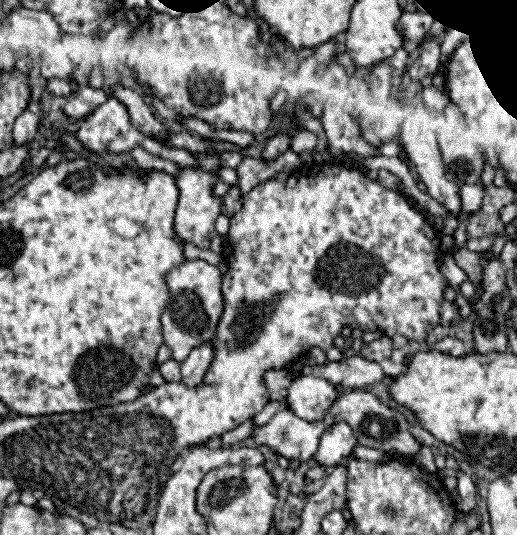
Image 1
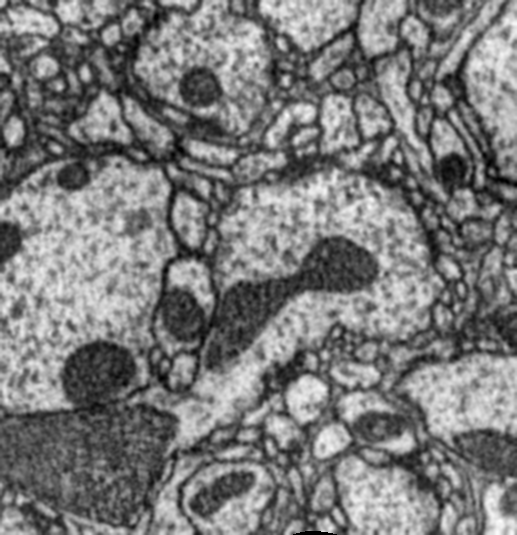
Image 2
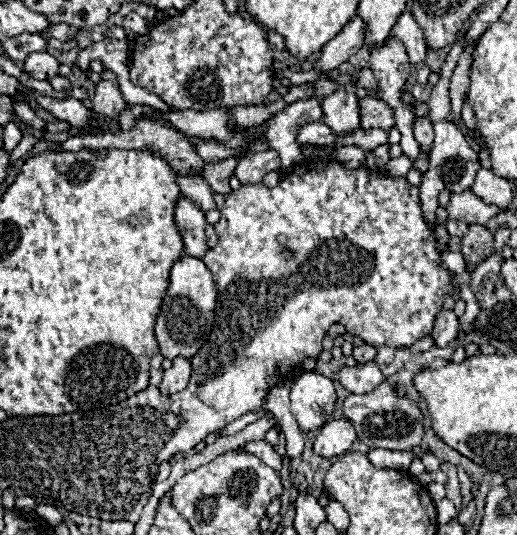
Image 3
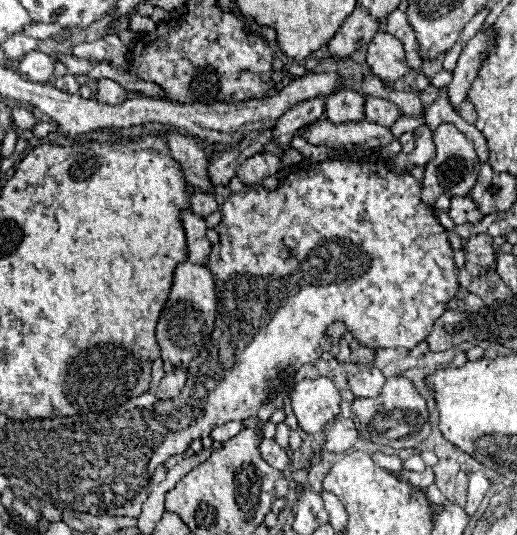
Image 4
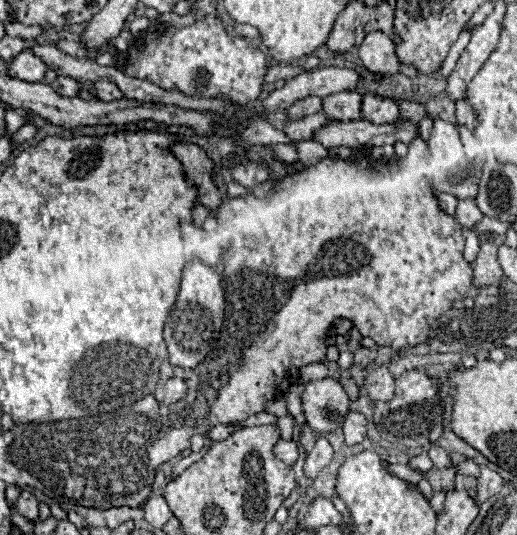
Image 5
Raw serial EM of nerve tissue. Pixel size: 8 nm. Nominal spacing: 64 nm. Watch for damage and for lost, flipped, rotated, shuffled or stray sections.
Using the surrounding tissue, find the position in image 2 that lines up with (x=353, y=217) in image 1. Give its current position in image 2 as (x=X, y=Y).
(x=345, y=215)

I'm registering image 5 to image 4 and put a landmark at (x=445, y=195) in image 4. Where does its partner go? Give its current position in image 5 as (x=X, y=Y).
(x=451, y=193)

